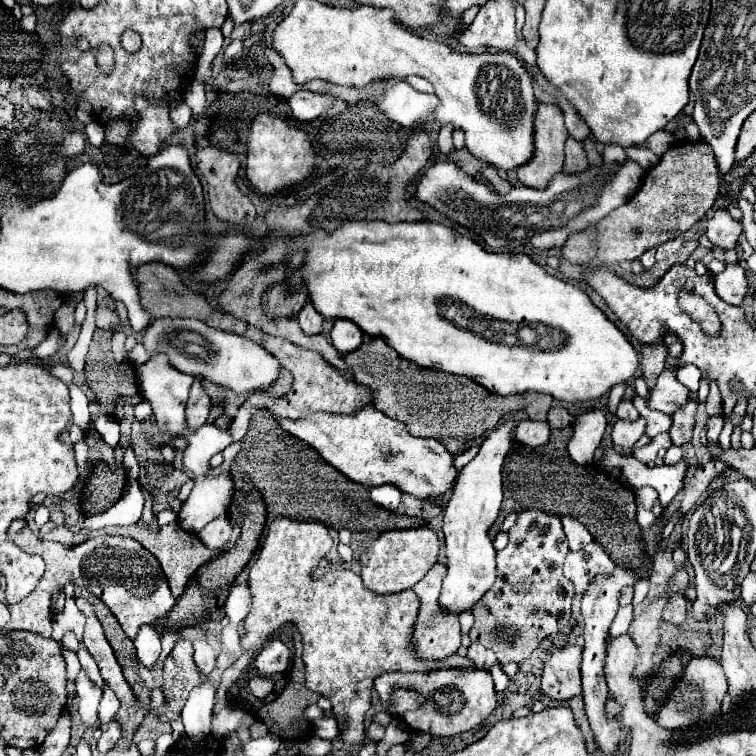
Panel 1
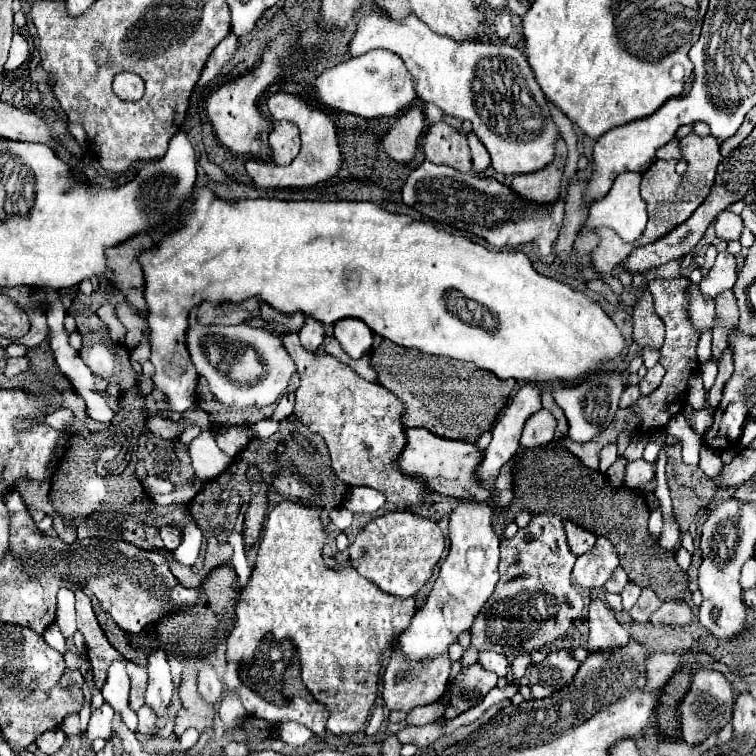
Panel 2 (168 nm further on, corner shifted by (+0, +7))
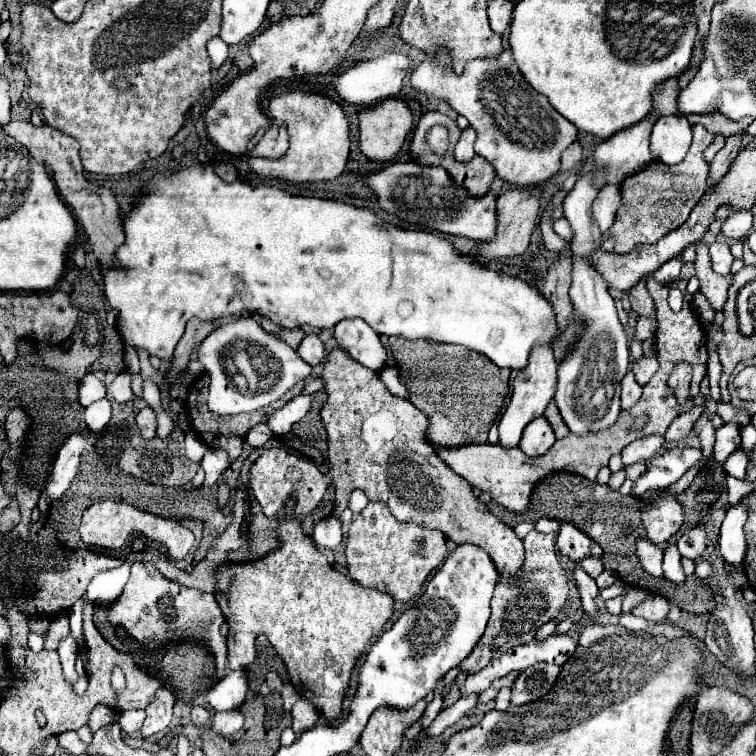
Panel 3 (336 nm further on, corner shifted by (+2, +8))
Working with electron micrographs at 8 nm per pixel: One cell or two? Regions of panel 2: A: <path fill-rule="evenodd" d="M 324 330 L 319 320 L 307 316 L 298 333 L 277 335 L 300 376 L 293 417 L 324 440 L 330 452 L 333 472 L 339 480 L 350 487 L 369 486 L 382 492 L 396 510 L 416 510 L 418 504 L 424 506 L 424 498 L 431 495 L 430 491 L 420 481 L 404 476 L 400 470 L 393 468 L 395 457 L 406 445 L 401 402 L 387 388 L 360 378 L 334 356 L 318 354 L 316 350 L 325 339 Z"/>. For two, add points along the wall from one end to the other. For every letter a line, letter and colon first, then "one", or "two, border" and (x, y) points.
A: two, border (297, 333), (300, 344), (307, 350), (315, 352)

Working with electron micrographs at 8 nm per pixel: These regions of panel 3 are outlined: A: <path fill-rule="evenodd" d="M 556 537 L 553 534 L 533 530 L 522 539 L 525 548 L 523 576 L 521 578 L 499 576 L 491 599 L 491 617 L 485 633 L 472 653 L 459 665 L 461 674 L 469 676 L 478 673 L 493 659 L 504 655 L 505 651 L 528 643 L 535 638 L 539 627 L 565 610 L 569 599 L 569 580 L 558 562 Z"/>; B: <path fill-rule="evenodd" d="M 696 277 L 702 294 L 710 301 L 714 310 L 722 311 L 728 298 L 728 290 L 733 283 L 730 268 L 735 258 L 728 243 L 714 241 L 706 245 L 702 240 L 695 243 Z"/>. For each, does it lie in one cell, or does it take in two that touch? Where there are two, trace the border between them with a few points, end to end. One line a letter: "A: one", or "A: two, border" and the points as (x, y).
A: one
B: two, border (709, 245), (708, 251), (711, 268), (720, 275), (730, 274)

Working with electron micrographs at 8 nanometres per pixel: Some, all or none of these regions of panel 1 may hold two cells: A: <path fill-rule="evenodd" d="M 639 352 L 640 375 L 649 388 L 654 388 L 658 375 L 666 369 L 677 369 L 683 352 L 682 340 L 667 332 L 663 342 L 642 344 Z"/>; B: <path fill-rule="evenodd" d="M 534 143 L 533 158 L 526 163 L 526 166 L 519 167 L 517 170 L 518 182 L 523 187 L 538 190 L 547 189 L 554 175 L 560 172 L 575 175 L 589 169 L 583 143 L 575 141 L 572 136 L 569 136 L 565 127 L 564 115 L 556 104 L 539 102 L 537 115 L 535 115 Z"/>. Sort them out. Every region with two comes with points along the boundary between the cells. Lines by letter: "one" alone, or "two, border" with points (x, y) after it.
A: two, border (662, 343), (666, 347), (665, 367)
B: two, border (569, 136), (564, 141), (563, 171)

